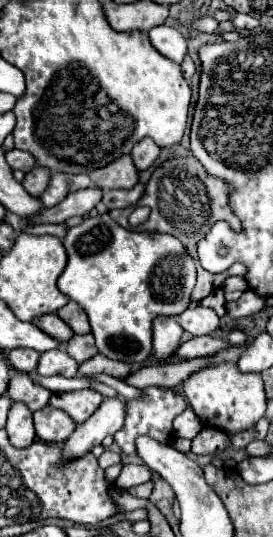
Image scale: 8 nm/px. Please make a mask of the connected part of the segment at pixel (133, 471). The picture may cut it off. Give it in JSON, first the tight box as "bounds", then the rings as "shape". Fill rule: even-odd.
{"bounds":[116,465,152,489],"shape":[[[124,465],[120,477],[116,479],[116,485],[120,485],[120,489],[130,489],[150,481],[150,477],[152,477],[152,471],[146,465]]]}

